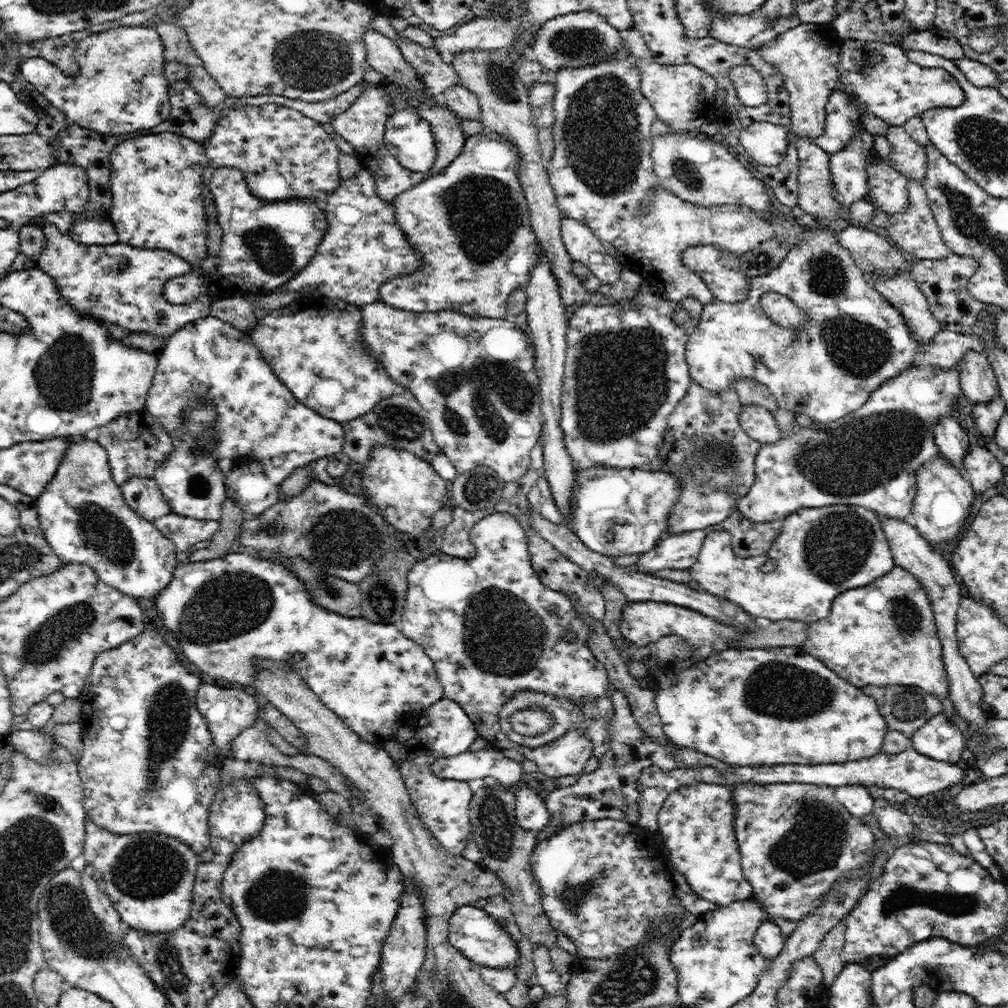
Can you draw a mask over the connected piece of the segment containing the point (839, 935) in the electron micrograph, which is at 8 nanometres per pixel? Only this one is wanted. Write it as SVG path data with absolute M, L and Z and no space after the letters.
M846 917L836 926L833 926L828 934L820 942L820 946L814 951L812 957L820 965L822 970L823 987L829 988L838 974L844 968L841 960L841 951L845 942L844 933L846 931Z

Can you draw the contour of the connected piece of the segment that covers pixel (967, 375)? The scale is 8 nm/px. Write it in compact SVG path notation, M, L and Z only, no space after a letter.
M969 350L956 365L963 394L972 403L985 403L997 397L999 384L985 352Z

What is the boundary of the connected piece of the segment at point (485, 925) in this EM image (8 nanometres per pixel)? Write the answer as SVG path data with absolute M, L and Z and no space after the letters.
M464 905L458 908L449 921L449 942L452 943L468 960L484 965L490 969L513 968L520 966L520 950L516 941L510 937L506 928L502 927L488 912Z

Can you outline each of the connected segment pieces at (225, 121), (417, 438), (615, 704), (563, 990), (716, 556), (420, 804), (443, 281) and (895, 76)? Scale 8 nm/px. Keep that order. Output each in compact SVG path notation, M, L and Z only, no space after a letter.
M236 104L234 108L226 108L221 113L212 136L204 142L204 148L209 172L220 167L238 168L244 173L252 194L262 201L314 199L324 210L328 195L341 180L338 166L341 151L336 147L332 135L326 133L319 122L304 116L298 110L277 104Z
M397 385L397 389L389 397L376 403L369 413L342 423L345 433L343 452L361 466L369 461L369 454L374 445L414 452L429 463L441 451L433 438L427 412L412 391L400 385Z
M618 689L611 690L610 697L612 699L612 708L614 714L610 716L610 750L599 759L599 767L590 773L585 773L578 778L576 784L572 786L566 786L566 788L553 788L545 794L545 804L549 814L552 816L558 816L560 814L563 818L558 824L546 824L542 831L538 831L538 842L554 836L553 834L562 827L569 824L578 822L586 822L592 820L599 820L609 817L616 821L622 821L626 824L636 825L640 820L640 793L638 793L638 780L642 776L641 772L645 768L656 765L662 769L662 771L669 771L673 768L678 768L678 759L672 753L672 748L676 745L670 739L664 739L661 743L658 740L654 741L654 738L648 736L648 733L640 727L638 721L632 714L628 697L624 691Z
M534 943L533 963L535 964L536 980L546 991L547 996L558 996L567 994L567 984L562 981L562 977L554 968L550 960L550 951L542 943Z
M858 505L801 508L782 521L782 532L772 548L767 553L760 553L760 556L748 558L736 556L727 532L710 532L705 536L697 561L689 568L692 581L698 582L714 596L734 601L754 618L764 617L772 621L790 619L810 624L827 618L838 594L873 583L891 572L895 565L890 543L882 532L879 515L875 511Z
M447 697L438 700L425 714L430 717L430 724L416 728L416 734L408 738L404 745L404 760L398 764L400 774L409 789L412 803L421 816L434 839L453 856L464 856L470 840L471 824L469 810L473 793L468 781L440 778L432 772L432 764L442 757L456 756L468 751L469 746L478 736L475 726L461 705Z
M485 129L482 134L467 137L462 147L462 152L443 170L436 175L428 175L420 183L412 188L396 195L392 201L396 223L404 231L406 239L412 243L412 247L418 249L418 255L422 257L422 266L416 272L408 272L406 276L390 279L380 287L380 301L390 304L394 308L400 308L408 312L442 312L442 310L455 310L467 316L475 318L505 319L510 293L516 289L527 287L531 268L537 263L539 248L537 236L530 228L530 217L526 197L524 196L520 181L517 177L517 168L520 162L518 149L505 136Z
M844 39L840 46L838 74L838 89L856 103L860 116L867 111L892 125L903 126L913 116L932 108L957 107L965 100L955 76L943 68L923 67L912 62L898 45Z

